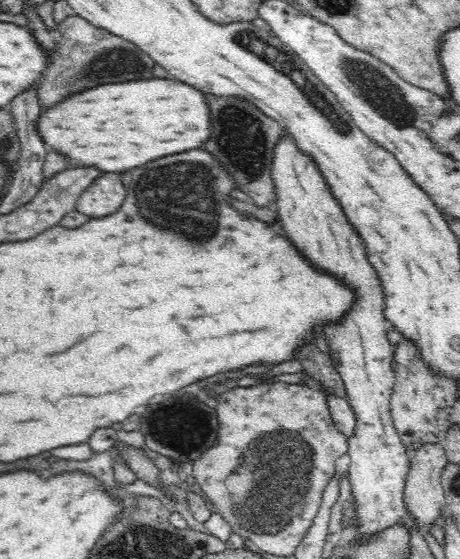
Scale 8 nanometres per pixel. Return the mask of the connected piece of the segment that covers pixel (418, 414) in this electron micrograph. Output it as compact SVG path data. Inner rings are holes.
M403 340L400 344L396 345L396 358L394 358L394 374L396 374L396 386L392 390L392 417L394 417L394 427L396 431L402 435L402 440L407 445L410 452L420 450L422 446L428 444L441 445L443 440L438 440L440 436L432 436L432 420L434 420L434 414L438 416L438 412L434 412L434 404L428 404L430 400L430 394L437 391L440 386L442 386L442 378L438 376L438 373L430 367L430 363L424 359L424 354L422 350L410 342L410 340Z

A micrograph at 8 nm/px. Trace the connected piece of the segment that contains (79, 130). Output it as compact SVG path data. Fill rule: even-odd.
M175 79L102 84L44 110L37 133L49 150L71 160L76 169L122 174L166 156L202 149L210 140L210 108L198 89Z

